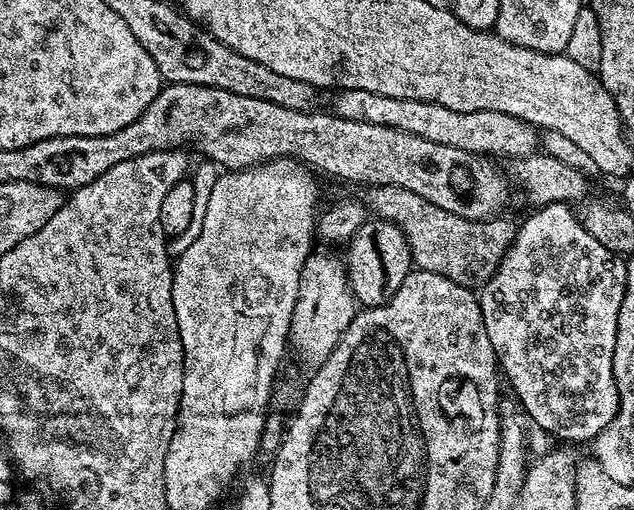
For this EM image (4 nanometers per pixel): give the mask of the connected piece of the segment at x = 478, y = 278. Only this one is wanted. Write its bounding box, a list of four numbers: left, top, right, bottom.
[364,185,516,290]

